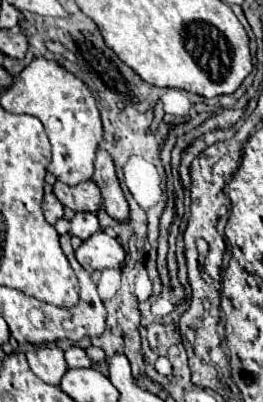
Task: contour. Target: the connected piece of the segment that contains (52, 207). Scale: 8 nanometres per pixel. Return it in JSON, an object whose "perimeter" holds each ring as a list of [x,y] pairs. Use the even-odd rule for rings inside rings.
{"perimeter":[[[53,192],[45,194],[45,198],[43,198],[43,214],[49,224],[55,224],[59,218],[63,218],[63,204],[57,200],[57,196]]]}

